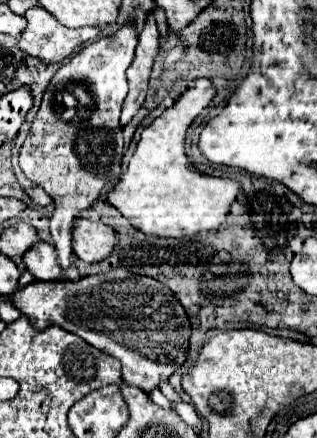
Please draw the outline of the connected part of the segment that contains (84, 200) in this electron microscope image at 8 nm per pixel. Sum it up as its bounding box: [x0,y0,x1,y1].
[20,22,138,280]

